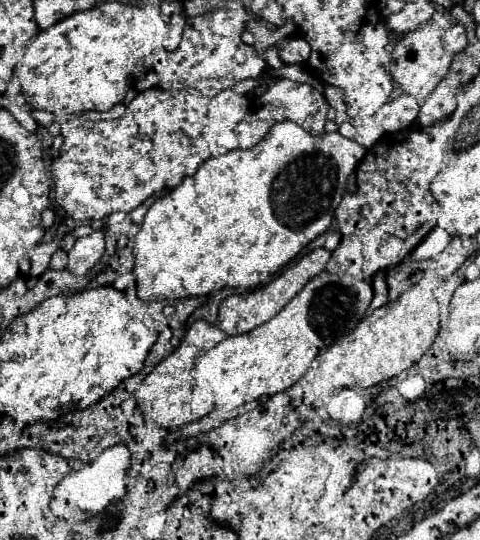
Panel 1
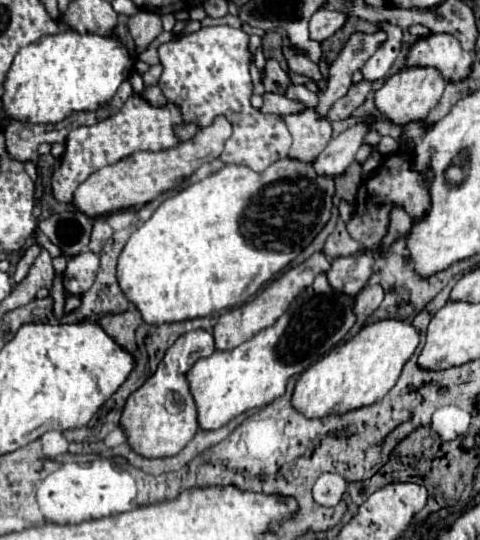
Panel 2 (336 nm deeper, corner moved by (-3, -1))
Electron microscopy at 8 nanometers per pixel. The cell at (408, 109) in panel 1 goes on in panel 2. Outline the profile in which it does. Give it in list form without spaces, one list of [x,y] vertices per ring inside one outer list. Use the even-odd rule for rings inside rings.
[[[358,122],[358,124],[350,126],[346,132],[332,138],[330,144],[326,146],[326,150],[322,150],[322,154],[314,160],[318,174],[330,174],[330,176],[342,174],[354,160],[358,148],[362,146],[362,140],[368,132],[370,132],[370,126],[366,122]]]

